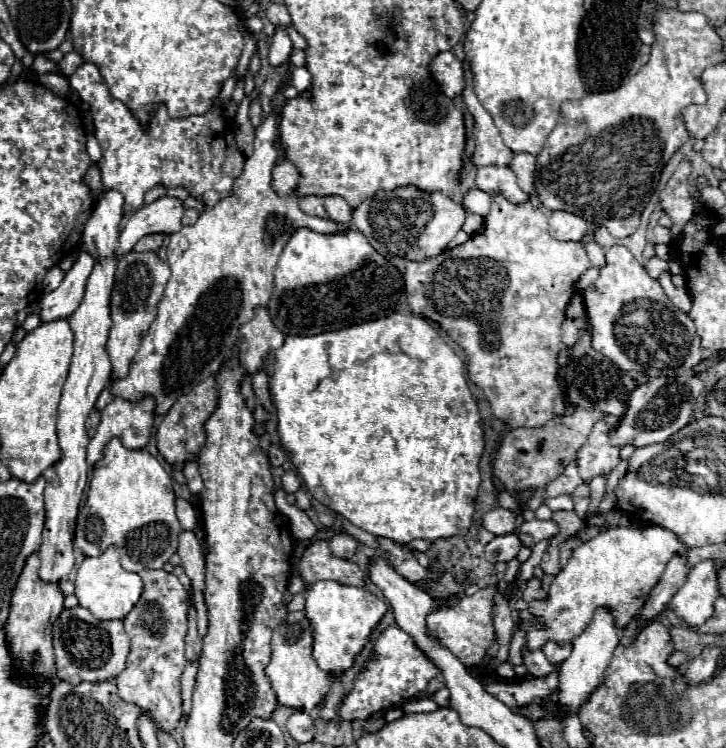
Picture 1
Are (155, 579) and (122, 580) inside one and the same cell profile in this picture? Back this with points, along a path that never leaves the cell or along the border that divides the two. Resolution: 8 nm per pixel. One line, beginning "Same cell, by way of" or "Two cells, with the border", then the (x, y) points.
Two cells, with the border (123, 621), (141, 597), (143, 581), (139, 573)

